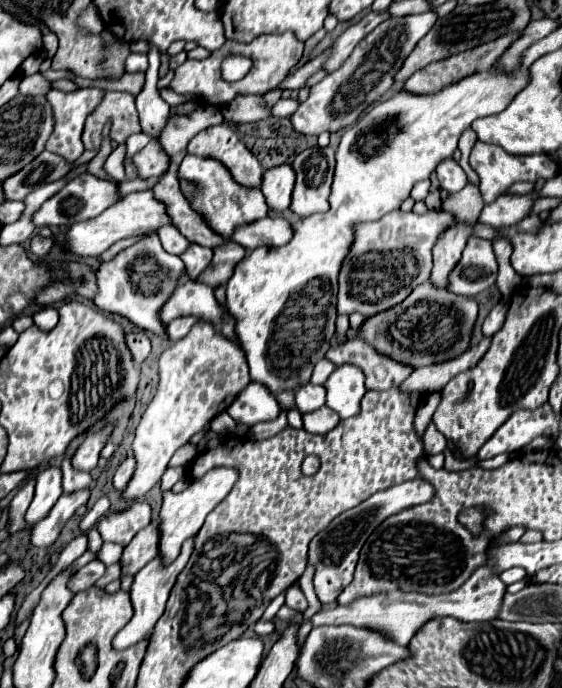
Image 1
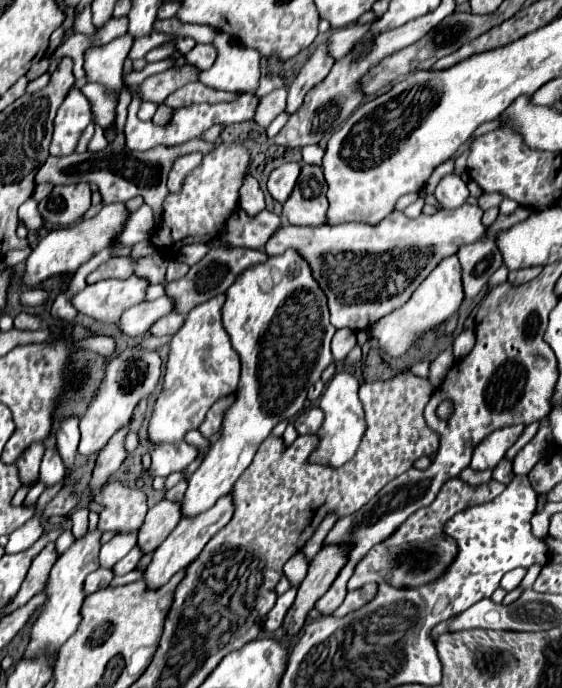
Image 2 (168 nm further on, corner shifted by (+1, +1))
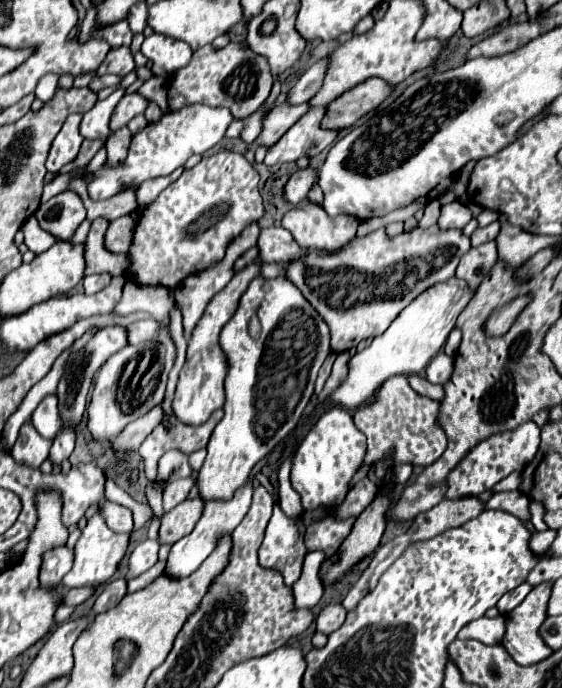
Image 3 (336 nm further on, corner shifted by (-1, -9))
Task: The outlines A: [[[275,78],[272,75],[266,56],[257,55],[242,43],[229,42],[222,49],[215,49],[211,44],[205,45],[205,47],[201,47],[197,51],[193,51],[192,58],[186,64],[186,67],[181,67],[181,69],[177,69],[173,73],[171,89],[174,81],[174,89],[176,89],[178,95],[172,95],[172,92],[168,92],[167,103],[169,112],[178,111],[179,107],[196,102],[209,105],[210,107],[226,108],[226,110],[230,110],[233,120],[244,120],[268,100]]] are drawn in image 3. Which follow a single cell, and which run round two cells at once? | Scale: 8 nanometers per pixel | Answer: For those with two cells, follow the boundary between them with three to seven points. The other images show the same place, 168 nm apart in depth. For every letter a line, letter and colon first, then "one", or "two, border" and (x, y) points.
A: one

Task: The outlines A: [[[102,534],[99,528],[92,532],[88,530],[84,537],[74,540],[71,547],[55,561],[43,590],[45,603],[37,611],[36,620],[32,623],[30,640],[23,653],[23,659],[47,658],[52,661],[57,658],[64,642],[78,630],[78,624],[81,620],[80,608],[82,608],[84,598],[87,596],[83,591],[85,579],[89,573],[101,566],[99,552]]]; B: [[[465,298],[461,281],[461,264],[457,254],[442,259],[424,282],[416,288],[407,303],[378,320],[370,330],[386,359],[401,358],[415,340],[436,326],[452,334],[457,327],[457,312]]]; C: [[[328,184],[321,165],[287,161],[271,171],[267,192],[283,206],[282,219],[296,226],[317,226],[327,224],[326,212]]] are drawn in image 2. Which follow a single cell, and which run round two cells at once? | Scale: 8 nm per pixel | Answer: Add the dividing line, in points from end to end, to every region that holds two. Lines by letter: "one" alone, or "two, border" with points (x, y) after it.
A: one
B: one
C: two, border (300, 163), (299, 173), (293, 188), (281, 204)

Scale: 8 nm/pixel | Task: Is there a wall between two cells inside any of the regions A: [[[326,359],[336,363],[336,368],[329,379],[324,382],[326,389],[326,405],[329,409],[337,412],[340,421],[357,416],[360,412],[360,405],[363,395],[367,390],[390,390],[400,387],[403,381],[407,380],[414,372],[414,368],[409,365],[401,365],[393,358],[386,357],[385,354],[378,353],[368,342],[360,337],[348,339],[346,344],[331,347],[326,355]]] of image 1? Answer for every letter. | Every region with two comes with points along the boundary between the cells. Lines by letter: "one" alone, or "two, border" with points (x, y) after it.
A: two, border (337, 364), (349, 362), (356, 365), (364, 375), (364, 384), (367, 389)

